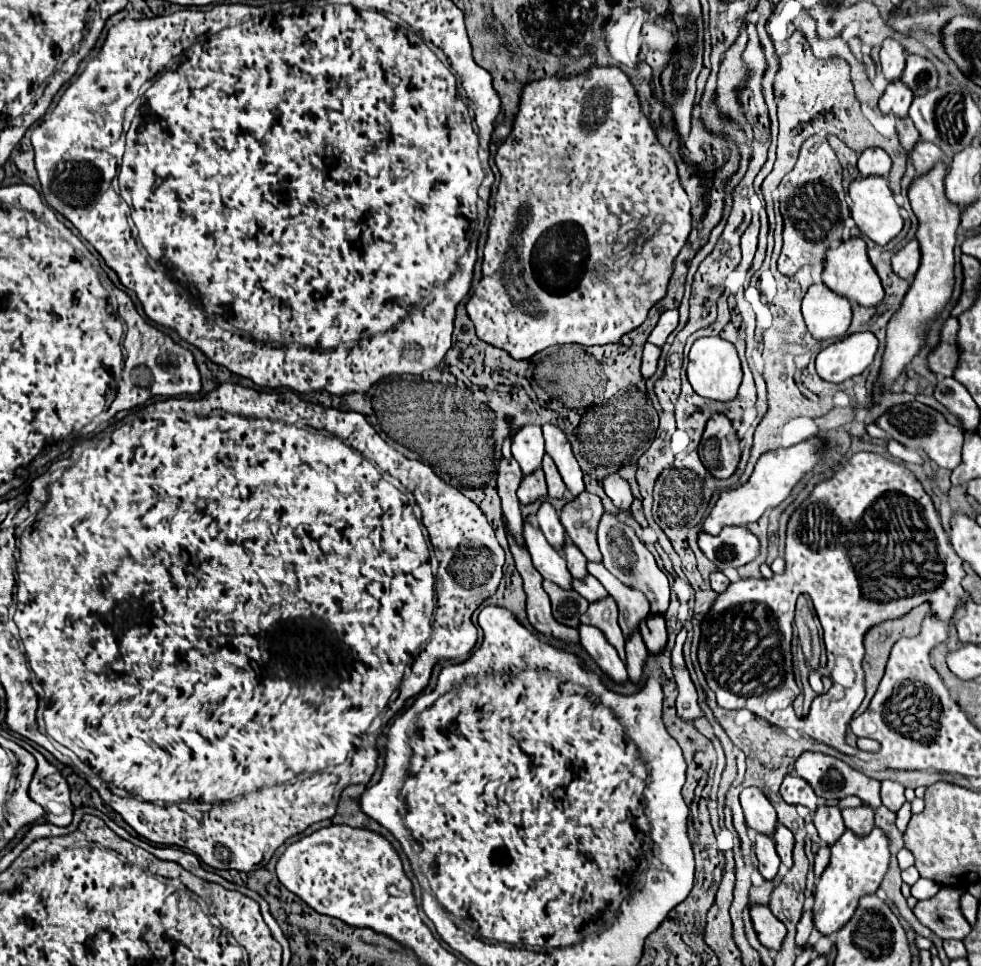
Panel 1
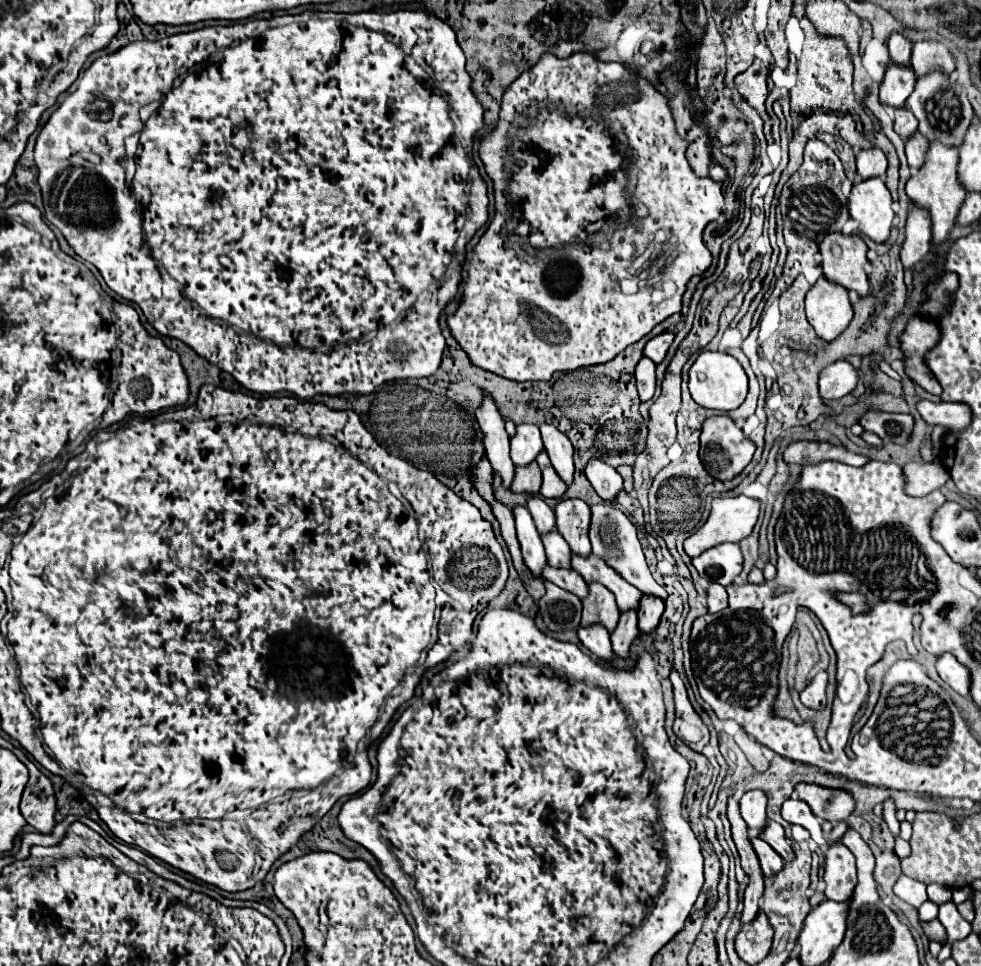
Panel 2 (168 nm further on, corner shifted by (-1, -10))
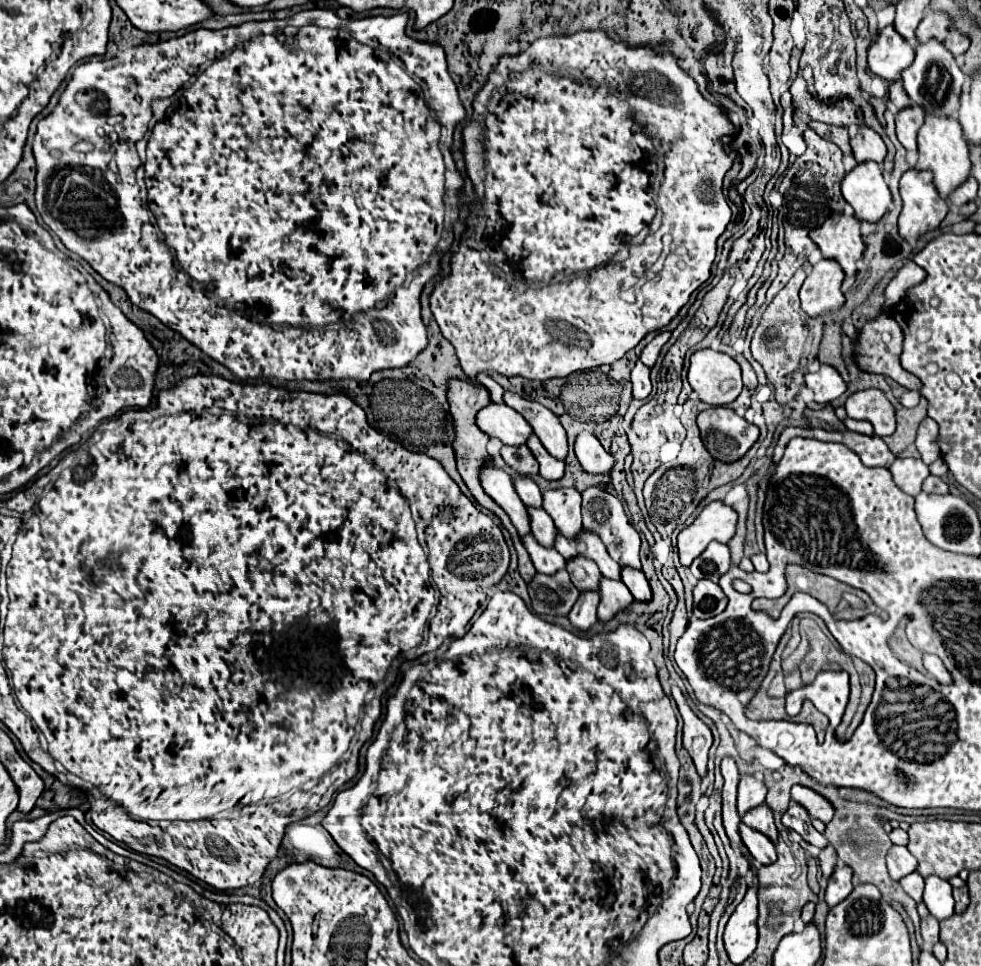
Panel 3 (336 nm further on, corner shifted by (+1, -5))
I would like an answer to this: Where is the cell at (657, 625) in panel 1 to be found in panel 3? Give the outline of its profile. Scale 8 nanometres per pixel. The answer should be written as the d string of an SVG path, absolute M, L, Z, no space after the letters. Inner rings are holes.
M631 567L621 569L621 581L627 585L627 589L633 593L637 601L651 599L651 587L643 575L643 571L635 571Z

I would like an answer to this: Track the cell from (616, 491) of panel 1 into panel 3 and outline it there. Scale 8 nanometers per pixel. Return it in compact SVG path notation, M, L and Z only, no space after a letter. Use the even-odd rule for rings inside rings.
M581 431L575 439L575 455L581 467L589 473L609 473L613 467L613 457L603 449L597 437L589 431Z

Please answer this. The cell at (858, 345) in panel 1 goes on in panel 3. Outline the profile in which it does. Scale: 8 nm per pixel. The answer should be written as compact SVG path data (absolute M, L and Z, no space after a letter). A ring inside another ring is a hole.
M821 365L817 373L805 375L807 389L813 391L813 401L825 405L845 393L845 381L831 365Z

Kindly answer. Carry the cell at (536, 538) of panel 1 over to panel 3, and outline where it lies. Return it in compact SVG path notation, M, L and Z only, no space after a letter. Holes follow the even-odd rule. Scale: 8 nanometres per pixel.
M491 457L483 463L483 467L479 471L479 481L481 481L483 491L511 517L511 521L517 527L519 535L523 537L523 535L531 533L529 515L527 515L521 499L515 493L515 487L513 487L511 477L505 471L497 469L493 465L493 459Z

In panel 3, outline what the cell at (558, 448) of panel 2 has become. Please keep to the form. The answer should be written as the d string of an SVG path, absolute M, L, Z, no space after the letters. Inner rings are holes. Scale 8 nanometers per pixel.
M511 391L503 393L503 401L509 407L513 407L517 413L521 413L527 419L527 423L531 423L533 433L539 437L543 447L555 459L563 461L567 457L567 435L559 423L559 417L553 411L549 411L541 403L529 401L529 399L525 399L517 393L511 393Z

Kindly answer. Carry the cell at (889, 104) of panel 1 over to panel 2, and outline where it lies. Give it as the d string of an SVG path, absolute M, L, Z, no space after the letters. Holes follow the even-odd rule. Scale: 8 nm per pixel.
M889 64L885 72L885 80L881 84L879 100L883 106L905 108L905 100L913 92L913 84L917 82L911 66L895 66Z

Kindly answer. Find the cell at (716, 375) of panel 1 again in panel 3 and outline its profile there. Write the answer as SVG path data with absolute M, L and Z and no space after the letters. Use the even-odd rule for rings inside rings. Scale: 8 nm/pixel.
M701 349L691 355L689 385L703 403L729 405L741 393L741 369L725 353Z

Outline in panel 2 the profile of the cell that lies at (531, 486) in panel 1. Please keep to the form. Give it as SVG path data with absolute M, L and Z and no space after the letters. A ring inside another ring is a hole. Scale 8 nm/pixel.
M537 462L525 466L525 468L517 468L515 472L515 480L511 484L513 492L525 492L529 496L537 496L541 488L541 472Z

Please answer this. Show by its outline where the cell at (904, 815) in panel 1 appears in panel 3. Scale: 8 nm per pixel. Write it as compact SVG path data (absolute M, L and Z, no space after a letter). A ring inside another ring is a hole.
M893 845L887 853L887 871L893 881L903 879L905 875L913 873L917 869L917 859L909 853L907 847Z

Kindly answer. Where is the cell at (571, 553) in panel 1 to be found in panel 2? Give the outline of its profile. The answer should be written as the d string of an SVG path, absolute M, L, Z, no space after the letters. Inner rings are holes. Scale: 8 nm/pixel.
M553 530L545 536L541 536L541 540L545 544L549 564L553 564L555 568L569 568L569 556L573 556L573 552L571 552L569 544L565 542L565 538Z

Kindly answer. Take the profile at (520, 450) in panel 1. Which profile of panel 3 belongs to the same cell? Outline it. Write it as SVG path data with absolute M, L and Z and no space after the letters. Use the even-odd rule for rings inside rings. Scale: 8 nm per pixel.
M489 403L477 413L475 425L491 439L499 439L503 445L523 445L533 433L529 423L505 403Z

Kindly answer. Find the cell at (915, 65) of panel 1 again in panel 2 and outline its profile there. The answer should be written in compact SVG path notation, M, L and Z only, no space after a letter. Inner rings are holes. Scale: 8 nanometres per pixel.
M917 42L913 46L911 66L915 76L925 76L925 72L933 72L933 68L941 68L941 72L949 76L955 70L955 60L939 42Z

